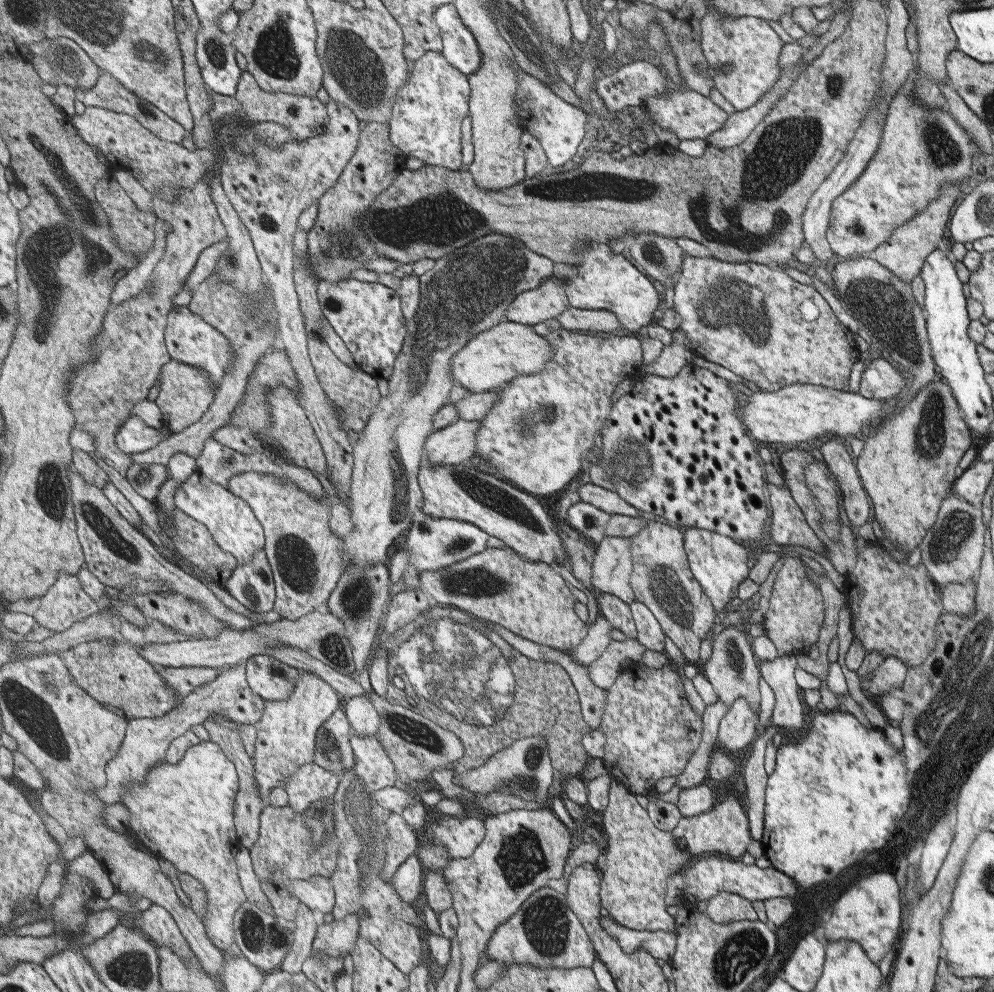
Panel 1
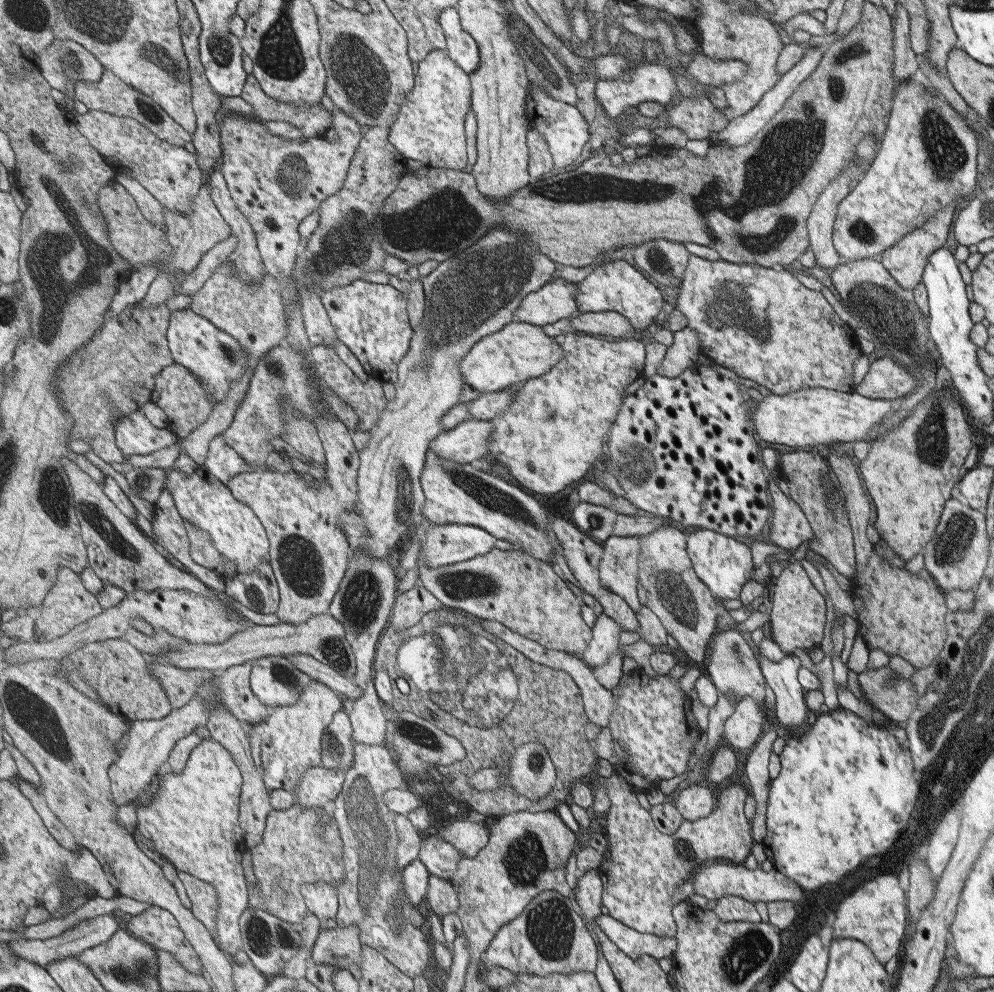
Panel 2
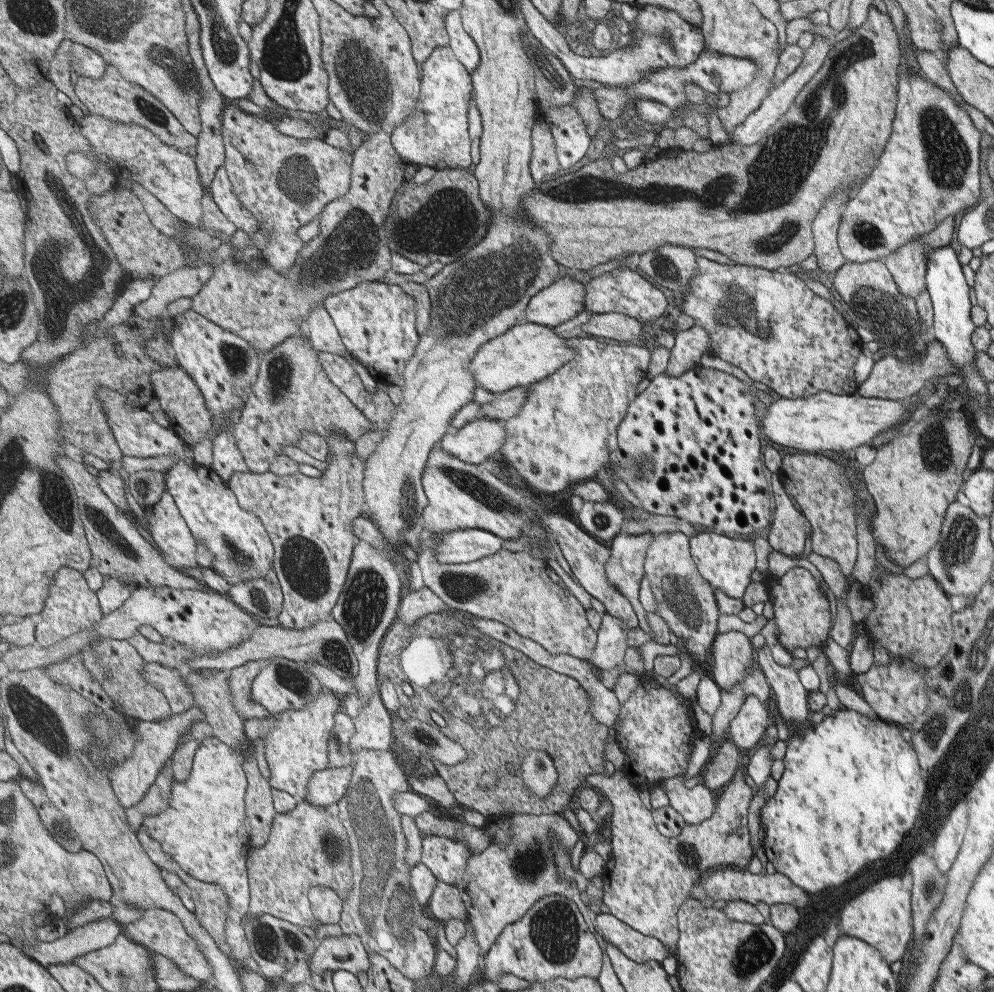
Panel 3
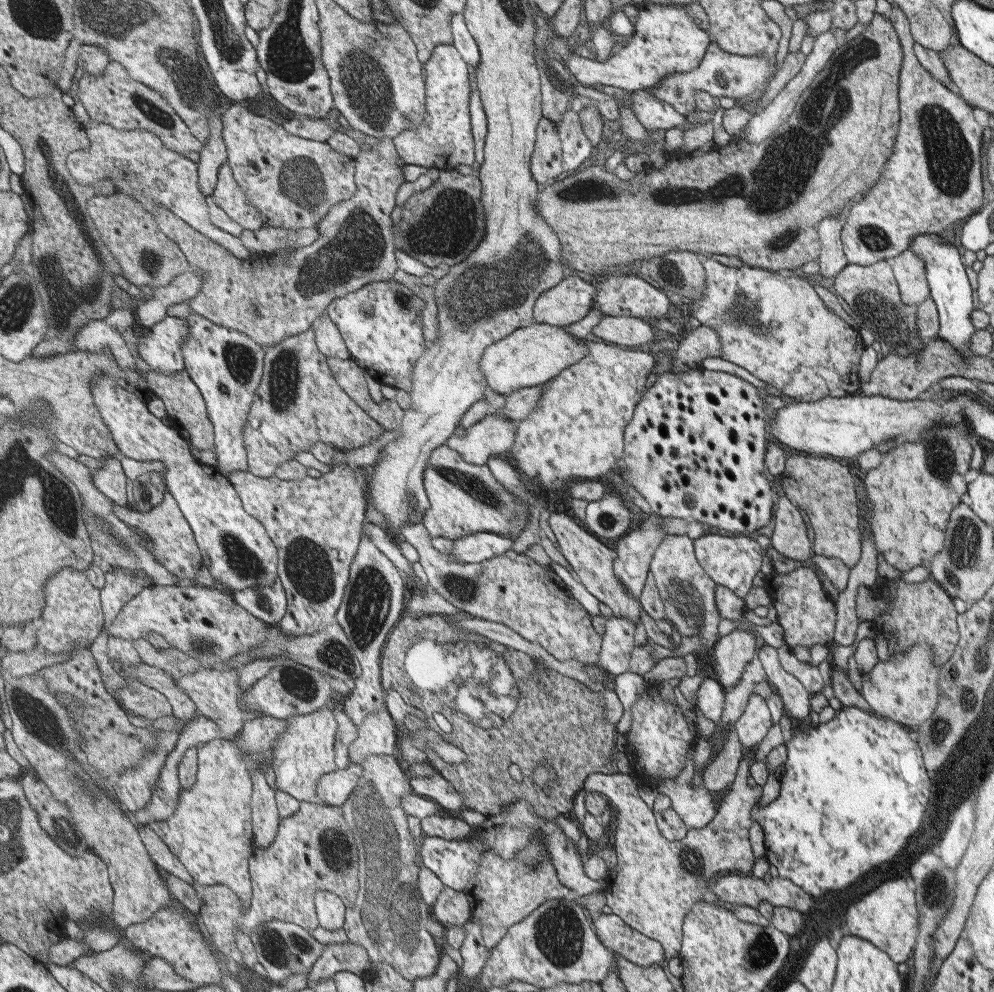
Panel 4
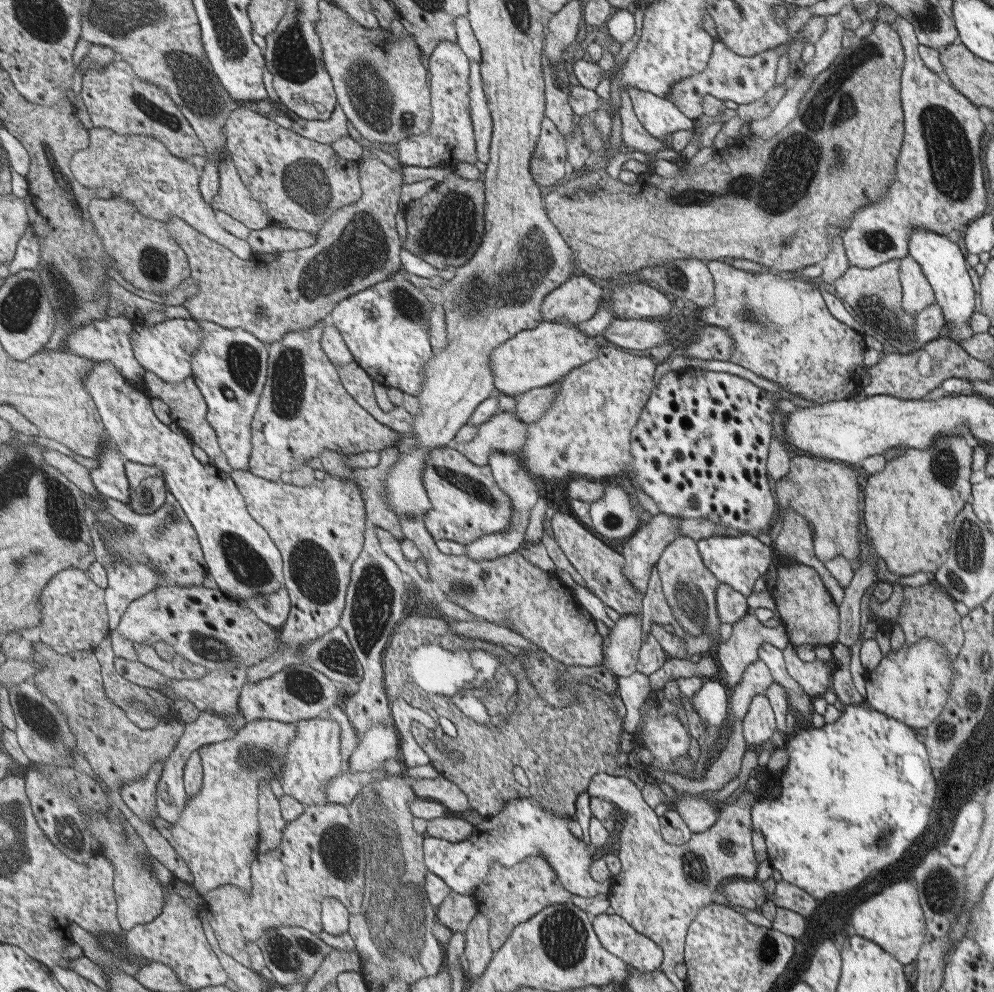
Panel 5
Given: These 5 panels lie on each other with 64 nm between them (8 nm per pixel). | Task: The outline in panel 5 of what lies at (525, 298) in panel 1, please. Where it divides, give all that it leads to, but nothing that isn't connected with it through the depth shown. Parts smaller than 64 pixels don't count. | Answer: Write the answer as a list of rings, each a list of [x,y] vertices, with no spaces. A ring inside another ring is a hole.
[[[573,276],[542,299],[541,314],[548,322],[568,320],[583,325],[598,310],[604,290],[585,276]]]

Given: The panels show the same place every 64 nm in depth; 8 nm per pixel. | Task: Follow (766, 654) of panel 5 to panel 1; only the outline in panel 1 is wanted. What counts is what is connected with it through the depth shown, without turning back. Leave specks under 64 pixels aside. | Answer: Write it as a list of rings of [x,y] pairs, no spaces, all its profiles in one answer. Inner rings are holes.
[[[794,653],[758,662],[761,677],[775,694],[772,724],[784,728],[802,728],[804,712],[800,698],[800,672]]]

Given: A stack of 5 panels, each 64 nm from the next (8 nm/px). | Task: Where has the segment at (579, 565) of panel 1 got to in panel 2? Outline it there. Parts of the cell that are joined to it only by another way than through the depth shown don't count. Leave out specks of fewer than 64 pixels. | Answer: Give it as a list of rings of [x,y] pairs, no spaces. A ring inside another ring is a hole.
[[[555,517],[551,521],[551,526],[553,526],[554,533],[557,534],[559,544],[562,546],[560,552],[564,556],[564,559],[566,559],[570,571],[573,572],[573,575],[580,583],[580,586],[582,586],[582,589],[600,602],[603,606],[603,612],[616,620],[622,630],[638,632],[639,622],[634,614],[635,610],[624,600],[624,598],[622,598],[622,596],[614,594],[612,590],[602,586],[599,582],[600,572],[598,572],[598,566],[603,554],[603,546],[600,546],[600,544],[597,544],[589,536],[586,536],[586,534],[578,530],[570,521]]]

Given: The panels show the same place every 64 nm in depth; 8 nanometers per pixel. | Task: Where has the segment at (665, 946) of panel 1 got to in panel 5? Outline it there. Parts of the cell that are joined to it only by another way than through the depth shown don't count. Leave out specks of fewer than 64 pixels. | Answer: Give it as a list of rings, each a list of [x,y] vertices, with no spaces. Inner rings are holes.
[[[599,914],[592,917],[592,922],[601,943],[627,966],[642,972],[660,970],[662,947],[636,931],[621,916]]]

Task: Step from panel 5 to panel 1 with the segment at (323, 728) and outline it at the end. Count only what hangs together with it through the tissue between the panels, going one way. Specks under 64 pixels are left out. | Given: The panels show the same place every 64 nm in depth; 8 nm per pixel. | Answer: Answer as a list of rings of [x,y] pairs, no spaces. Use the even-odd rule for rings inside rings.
[[[301,670],[298,687],[290,699],[285,701],[265,702],[266,712],[262,720],[256,724],[257,740],[254,759],[254,774],[260,782],[260,790],[264,797],[272,794],[273,788],[286,786],[288,778],[306,764],[314,764],[316,758],[316,738],[318,730],[345,703],[338,698],[338,691],[318,673]]]

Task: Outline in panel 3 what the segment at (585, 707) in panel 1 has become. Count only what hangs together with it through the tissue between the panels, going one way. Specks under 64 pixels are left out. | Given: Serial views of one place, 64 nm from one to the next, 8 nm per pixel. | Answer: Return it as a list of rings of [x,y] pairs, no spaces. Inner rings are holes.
[[[474,618],[468,623],[468,626],[478,628],[478,631],[481,634],[488,636],[488,638],[496,639],[509,647],[516,648],[517,651],[524,653],[525,656],[528,656],[528,658],[531,658],[534,662],[537,662],[550,670],[575,678],[580,683],[580,686],[588,692],[588,696],[590,696],[590,712],[592,712],[592,717],[596,722],[604,724],[604,726],[614,727],[615,722],[618,720],[621,703],[617,699],[613,689],[606,688],[606,686],[601,683],[595,668],[588,660],[576,658],[570,654],[552,654],[541,644],[538,644],[538,642],[519,636],[512,628],[497,622],[496,620]]]

